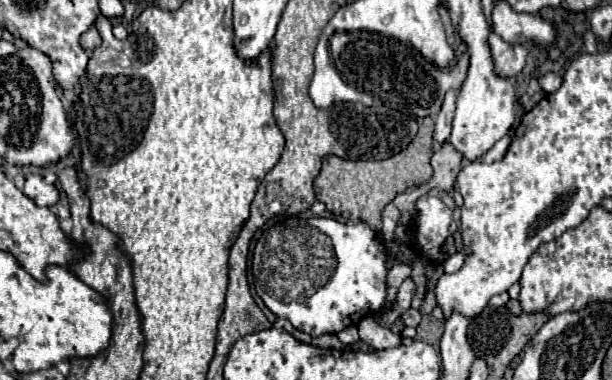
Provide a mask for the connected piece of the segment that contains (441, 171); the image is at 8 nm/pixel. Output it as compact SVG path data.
M444 142L432 156L434 176L430 178L430 182L426 186L442 188L442 190L450 192L454 188L456 176L460 172L460 162L462 162L462 154L458 154L458 150L454 150L454 146L450 146L450 142Z

